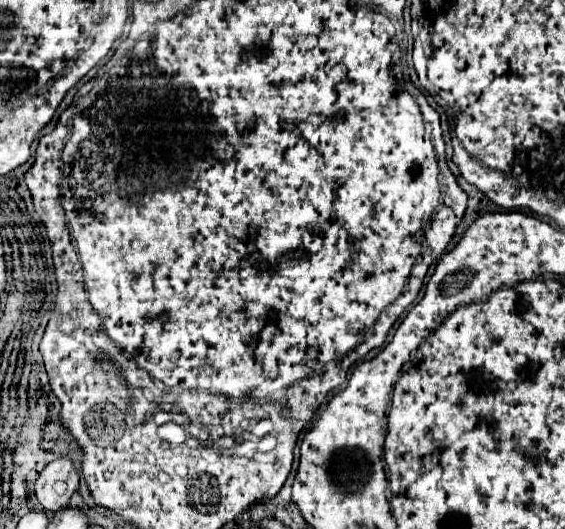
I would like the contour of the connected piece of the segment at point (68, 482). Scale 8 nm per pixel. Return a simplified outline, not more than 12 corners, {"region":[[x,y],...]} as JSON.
{"region":[[69,458],[53,460],[35,484],[43,510],[57,512],[79,488]]}

